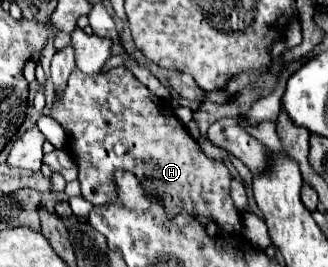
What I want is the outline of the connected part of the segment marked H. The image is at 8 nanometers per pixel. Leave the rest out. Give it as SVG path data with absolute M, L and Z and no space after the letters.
M117 66L107 74L81 74L81 70L73 70L67 90L55 98L49 116L55 118L63 130L69 134L69 150L79 166L79 182L83 198L95 206L107 204L117 198L113 184L113 170L125 168L131 170L143 184L153 200L161 200L165 204L167 214L175 216L179 212L187 212L193 216L213 218L223 230L239 232L241 216L229 196L231 174L221 160L211 160L203 154L201 146L191 138L187 128L173 118L173 110L155 94L151 94L125 66Z

